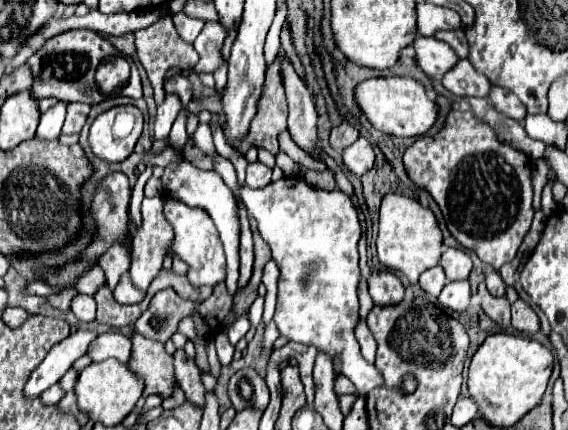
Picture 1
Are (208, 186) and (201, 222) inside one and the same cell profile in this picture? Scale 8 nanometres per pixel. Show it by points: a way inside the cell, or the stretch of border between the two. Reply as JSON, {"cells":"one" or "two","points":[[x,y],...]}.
{"cells":"two","points":[[165,193],[176,200],[184,201],[184,204],[188,204],[188,206],[203,208],[210,214],[219,232],[225,252],[227,262],[225,282]]}

